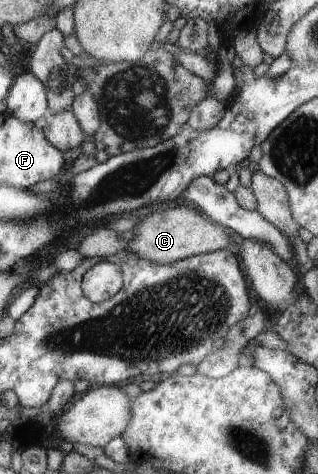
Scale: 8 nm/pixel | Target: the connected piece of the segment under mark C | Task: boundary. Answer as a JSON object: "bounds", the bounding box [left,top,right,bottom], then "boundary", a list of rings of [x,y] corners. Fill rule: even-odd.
{"bounds":[127,206,230,264],"boundary":[[[176,206],[166,212],[151,212],[143,216],[139,226],[132,231],[136,232],[136,238],[127,242],[128,250],[156,264],[173,263],[186,257],[212,251],[224,251],[230,244],[230,234],[224,225],[220,226],[209,216],[204,216],[192,210],[192,207],[186,208],[186,206]]]}

